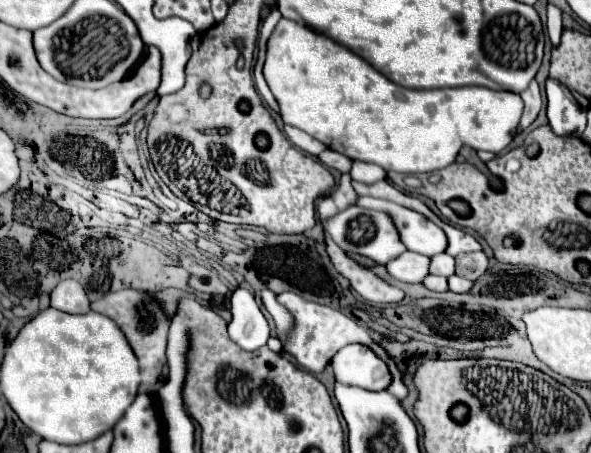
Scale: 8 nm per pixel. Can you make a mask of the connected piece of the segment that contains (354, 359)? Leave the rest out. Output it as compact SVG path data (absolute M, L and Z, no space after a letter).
M347 345L339 349L331 359L331 367L335 381L363 387L367 391L381 391L391 381L387 365L365 345Z

